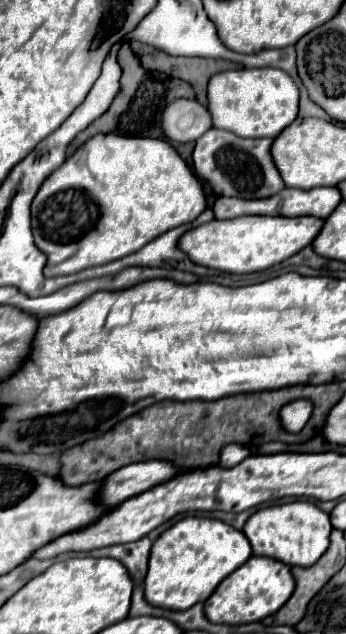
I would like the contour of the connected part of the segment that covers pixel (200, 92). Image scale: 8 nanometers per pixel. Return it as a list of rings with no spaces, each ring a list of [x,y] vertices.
[[[130,41],[132,51],[136,57],[140,57],[142,65],[146,69],[158,67],[158,71],[164,71],[168,75],[174,75],[194,87],[196,99],[206,105],[206,81],[214,75],[214,69],[234,69],[238,65],[232,65],[228,61],[214,61],[214,59],[202,59],[202,57],[170,57],[162,51],[150,51],[150,47]]]

